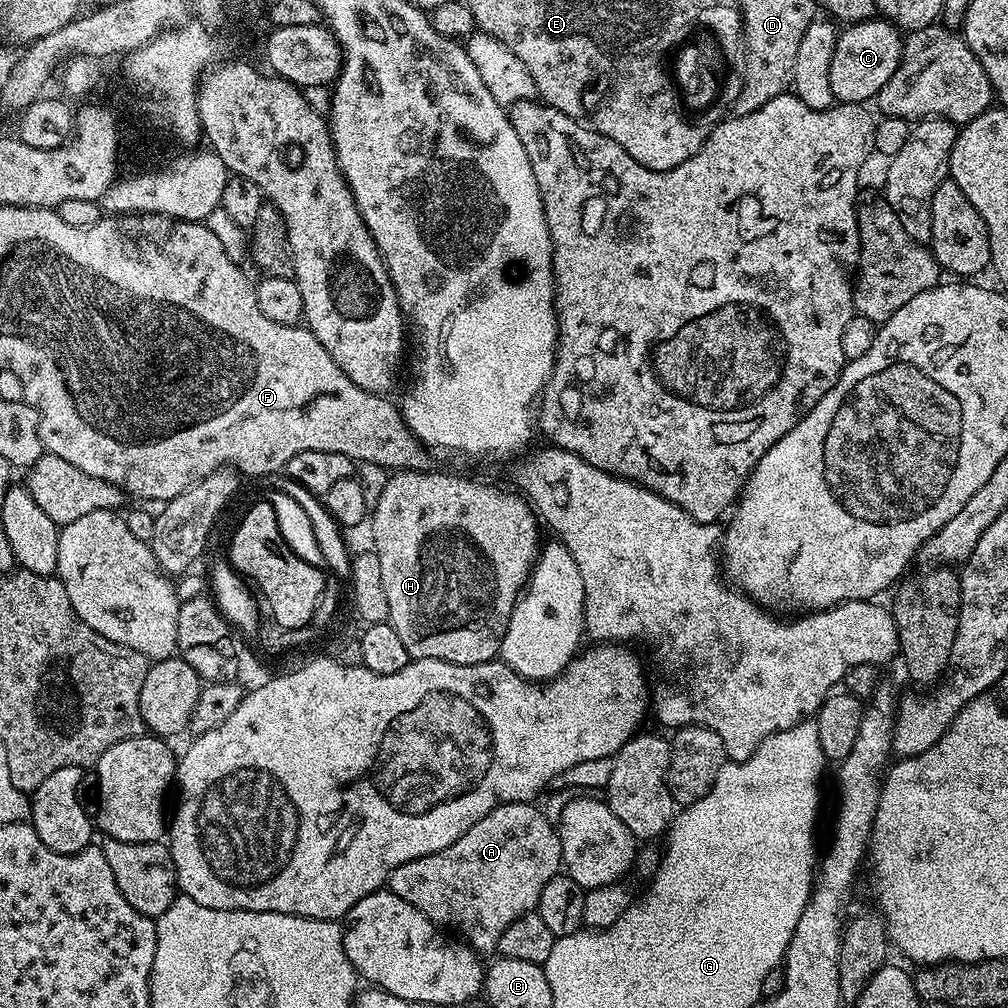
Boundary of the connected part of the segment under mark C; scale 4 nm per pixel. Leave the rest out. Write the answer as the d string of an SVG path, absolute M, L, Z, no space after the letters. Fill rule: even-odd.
M873 18L847 25L837 35L834 58L830 58L830 90L833 97L842 104L871 101L882 86L890 82L890 74L898 70L901 47L901 29L887 19Z

